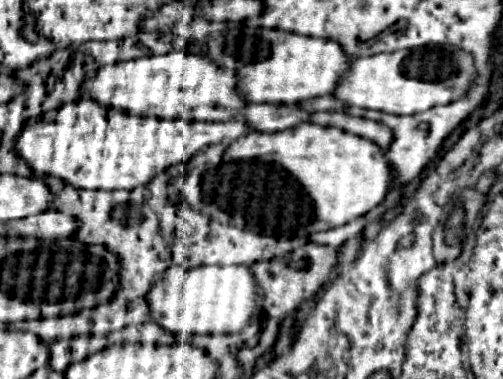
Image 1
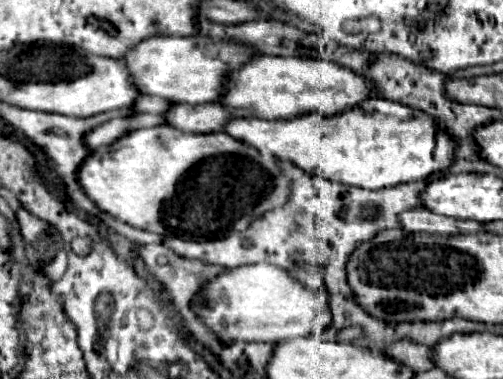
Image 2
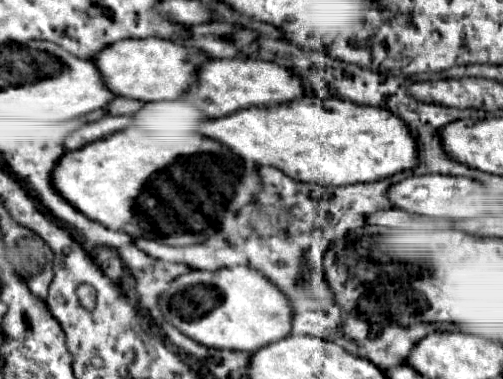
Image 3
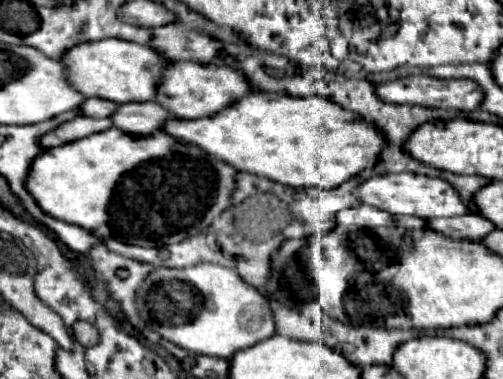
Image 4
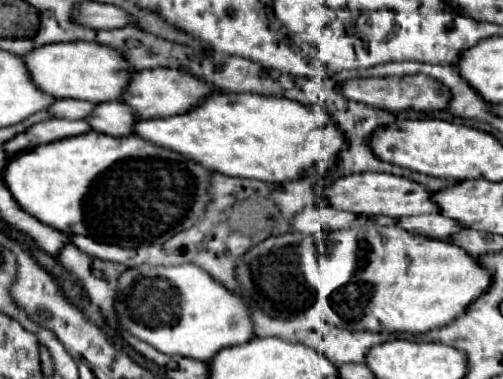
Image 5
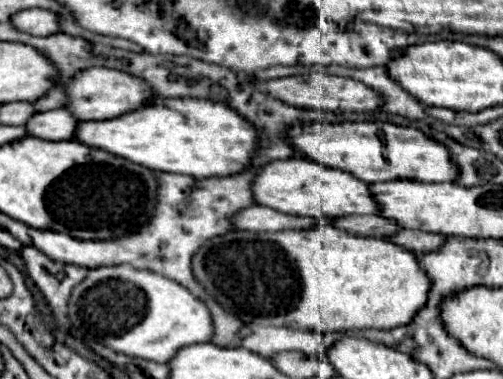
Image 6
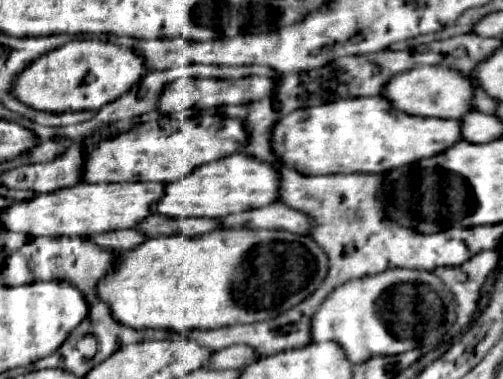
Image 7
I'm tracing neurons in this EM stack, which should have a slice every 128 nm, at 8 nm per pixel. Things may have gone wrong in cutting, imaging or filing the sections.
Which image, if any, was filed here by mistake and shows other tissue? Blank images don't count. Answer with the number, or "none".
none

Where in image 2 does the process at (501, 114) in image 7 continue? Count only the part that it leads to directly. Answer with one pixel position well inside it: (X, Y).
(144, 104)

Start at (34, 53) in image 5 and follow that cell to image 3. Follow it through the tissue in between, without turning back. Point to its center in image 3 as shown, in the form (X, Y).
(152, 70)

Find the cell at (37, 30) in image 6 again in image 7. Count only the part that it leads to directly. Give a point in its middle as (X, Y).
(499, 24)

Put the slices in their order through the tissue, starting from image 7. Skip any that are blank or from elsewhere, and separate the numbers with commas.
7, 6, 5, 4, 3, 2, 1

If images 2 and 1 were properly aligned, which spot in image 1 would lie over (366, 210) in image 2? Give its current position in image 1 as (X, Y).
(136, 210)

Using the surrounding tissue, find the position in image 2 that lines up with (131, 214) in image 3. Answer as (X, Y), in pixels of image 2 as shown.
(131, 214)

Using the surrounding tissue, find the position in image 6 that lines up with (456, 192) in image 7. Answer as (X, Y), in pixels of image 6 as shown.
(46, 192)

